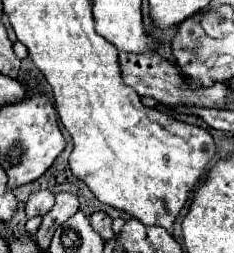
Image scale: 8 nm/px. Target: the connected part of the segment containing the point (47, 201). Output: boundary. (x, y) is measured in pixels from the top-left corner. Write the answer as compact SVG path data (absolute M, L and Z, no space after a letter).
M39 190L39 192L33 192L25 204L25 214L27 218L33 218L33 216L45 216L47 210L51 210L55 202L55 194L49 192L49 190Z

